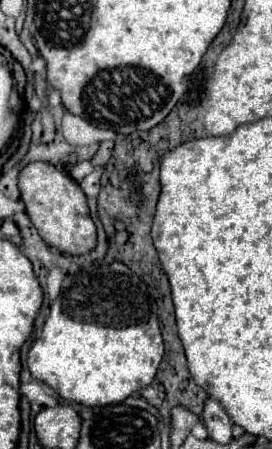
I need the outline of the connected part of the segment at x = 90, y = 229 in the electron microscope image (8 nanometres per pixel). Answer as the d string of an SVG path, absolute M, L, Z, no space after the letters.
M28 163L18 175L20 199L40 237L66 255L84 255L96 247L96 225L90 217L86 195L80 185L50 163Z

